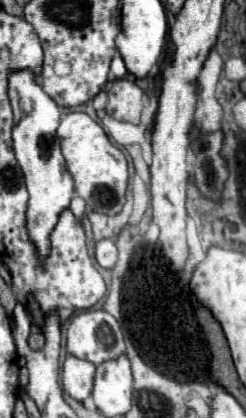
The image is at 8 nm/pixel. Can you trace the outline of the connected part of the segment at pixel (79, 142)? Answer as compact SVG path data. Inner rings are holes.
M69 112L63 116L57 136L67 162L67 170L73 176L75 192L87 202L87 208L101 214L117 214L125 204L127 186L127 160L123 152L113 146L103 128L85 112Z

